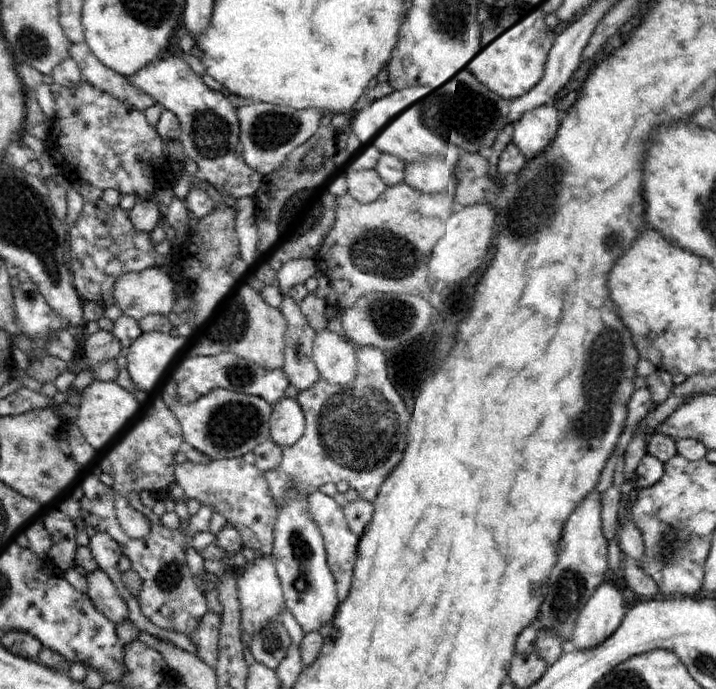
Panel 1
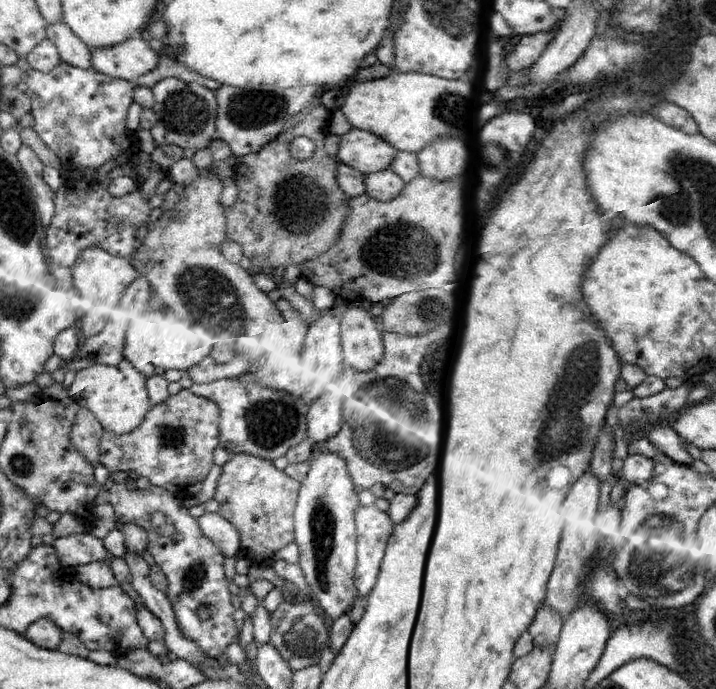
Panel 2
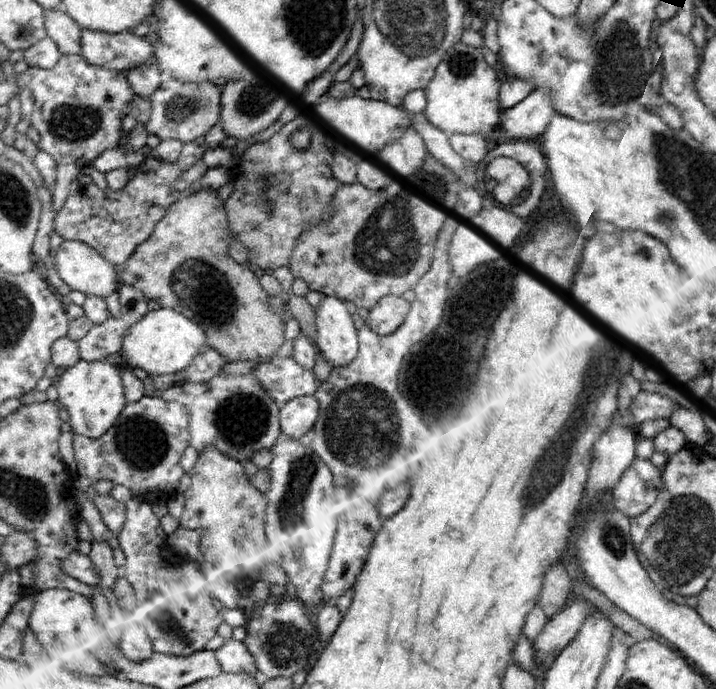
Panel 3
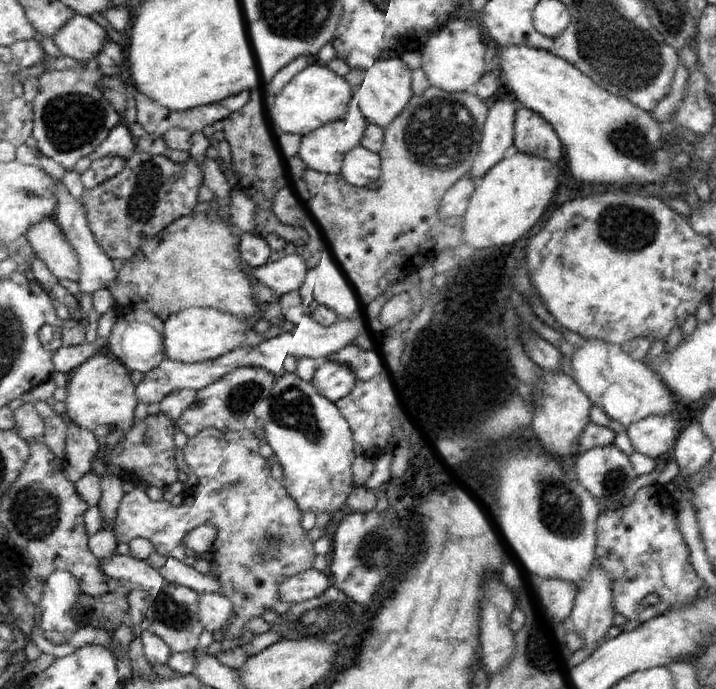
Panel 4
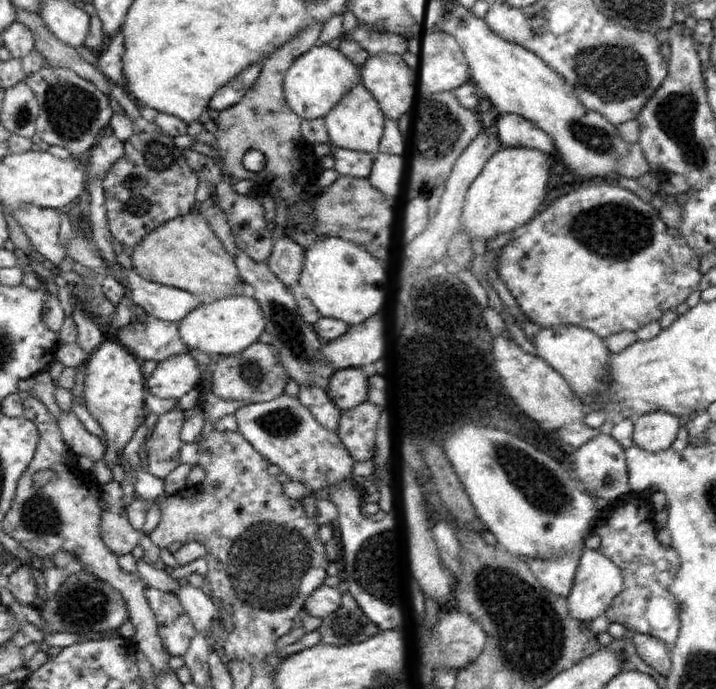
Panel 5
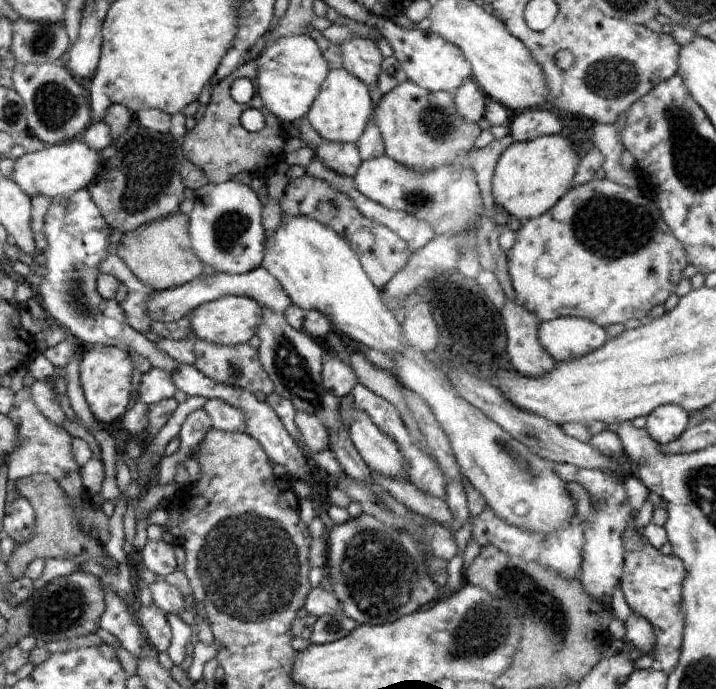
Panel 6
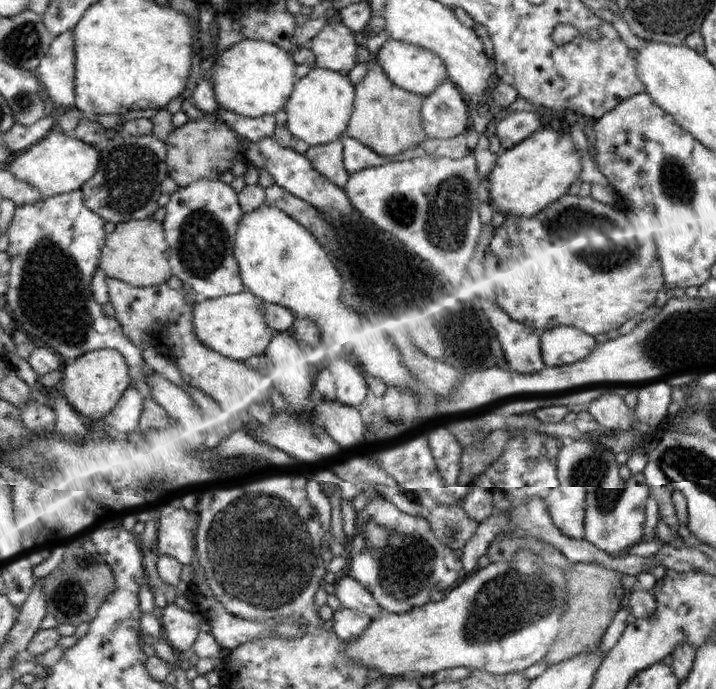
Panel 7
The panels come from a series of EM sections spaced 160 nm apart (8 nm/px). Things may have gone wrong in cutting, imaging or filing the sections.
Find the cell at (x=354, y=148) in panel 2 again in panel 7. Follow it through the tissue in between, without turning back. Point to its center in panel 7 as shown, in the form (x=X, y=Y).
(x=321, y=107)

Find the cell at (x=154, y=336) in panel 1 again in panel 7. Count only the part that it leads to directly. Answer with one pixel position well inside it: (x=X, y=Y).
(x=235, y=326)

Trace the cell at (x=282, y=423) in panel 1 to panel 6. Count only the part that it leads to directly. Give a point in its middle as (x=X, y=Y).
(x=337, y=377)

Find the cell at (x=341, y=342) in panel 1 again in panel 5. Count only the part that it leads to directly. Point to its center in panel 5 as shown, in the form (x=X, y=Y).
(x=343, y=280)

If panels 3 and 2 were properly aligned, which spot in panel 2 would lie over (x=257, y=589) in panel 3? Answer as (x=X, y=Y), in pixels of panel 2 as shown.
(x=277, y=586)

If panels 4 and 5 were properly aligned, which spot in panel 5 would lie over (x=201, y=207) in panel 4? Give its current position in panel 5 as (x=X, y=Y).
(x=206, y=201)

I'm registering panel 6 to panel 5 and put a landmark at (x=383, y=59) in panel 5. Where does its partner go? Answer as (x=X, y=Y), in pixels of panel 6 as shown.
(x=372, y=59)

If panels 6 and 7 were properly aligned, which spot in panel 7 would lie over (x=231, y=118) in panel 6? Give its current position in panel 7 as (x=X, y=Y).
(x=215, y=126)

